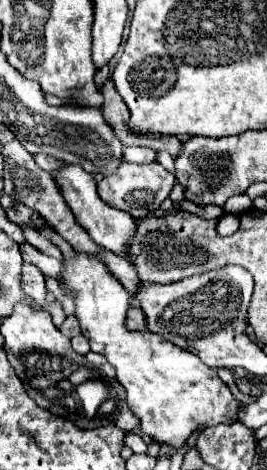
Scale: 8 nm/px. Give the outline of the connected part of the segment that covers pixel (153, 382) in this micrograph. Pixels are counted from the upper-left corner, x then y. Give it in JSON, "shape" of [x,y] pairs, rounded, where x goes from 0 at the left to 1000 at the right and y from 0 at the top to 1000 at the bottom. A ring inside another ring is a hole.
{"shape":[[[285,536],[270,557],[232,553],[232,613],[270,621],[307,711],[330,719],[345,749],[404,762],[434,783],[434,809],[472,830],[487,872],[524,889],[532,919],[607,945],[674,953],[734,906],[876,902],[899,855],[854,821],[816,804],[809,787],[772,779],[742,757],[659,740],[629,723],[554,706],[494,706],[472,698],[472,660],[494,630],[412,583],[404,566],[337,540]]]}

